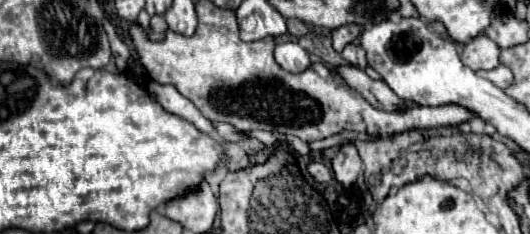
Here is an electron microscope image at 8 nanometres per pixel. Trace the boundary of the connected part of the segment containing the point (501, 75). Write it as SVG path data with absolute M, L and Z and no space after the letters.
M499 65L497 69L491 69L491 71L477 71L477 75L493 81L501 89L507 89L513 83L513 73L507 65Z

